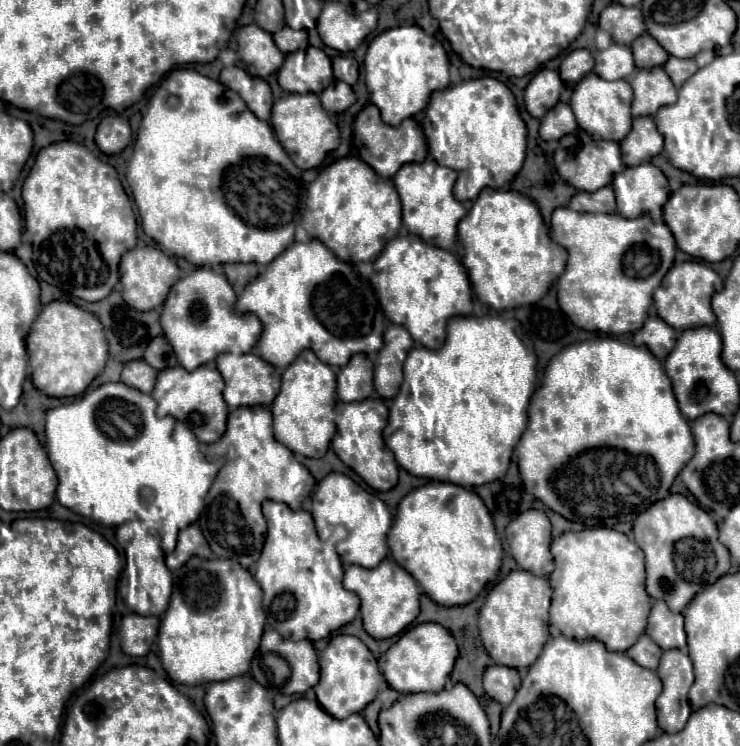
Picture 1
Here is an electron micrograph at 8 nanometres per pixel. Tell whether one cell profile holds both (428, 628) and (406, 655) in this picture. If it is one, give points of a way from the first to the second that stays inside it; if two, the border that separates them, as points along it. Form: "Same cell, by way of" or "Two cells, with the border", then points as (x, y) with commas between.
Same cell, by way of (435, 650), (424, 664)

